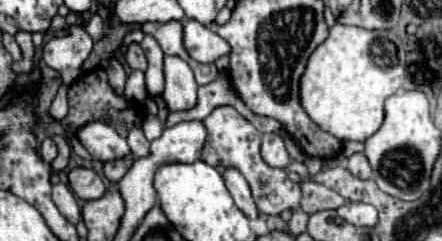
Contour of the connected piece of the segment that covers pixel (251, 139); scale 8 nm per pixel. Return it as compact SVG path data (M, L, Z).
M231 106L215 108L203 122L207 126L209 136L207 136L201 160L205 160L207 164L211 164L219 170L221 168L239 170L247 178L247 182L251 186L251 194L253 194L255 204L257 204L261 214L277 216L283 210L297 210L301 206L301 188L299 188L299 184L291 182L287 178L285 170L271 168L261 160L261 156L259 156L261 132L257 132L253 128L253 124L249 120L245 120L235 108L231 108Z

